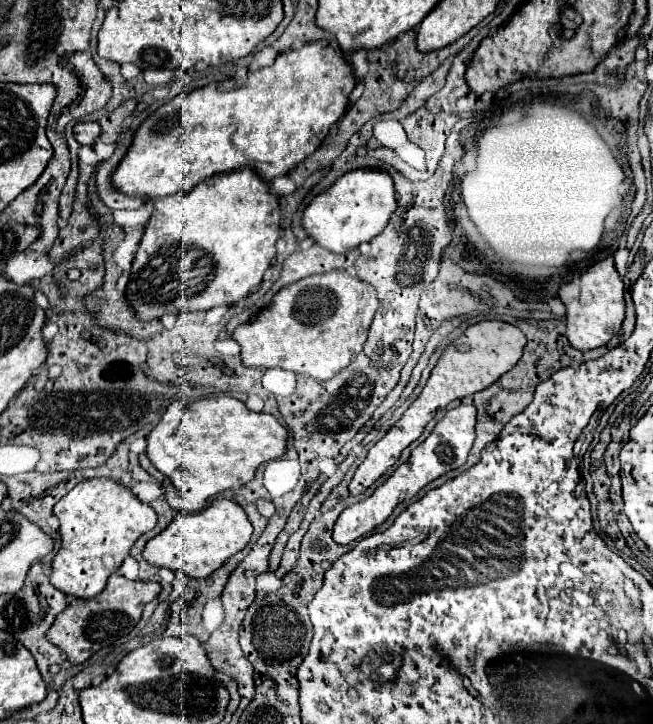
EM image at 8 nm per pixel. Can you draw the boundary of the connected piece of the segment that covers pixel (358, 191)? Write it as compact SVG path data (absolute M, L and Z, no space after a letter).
M351 170L341 176L333 186L323 190L303 210L301 226L309 238L333 254L347 254L363 242L371 242L387 226L397 208L393 180L387 172L379 170Z

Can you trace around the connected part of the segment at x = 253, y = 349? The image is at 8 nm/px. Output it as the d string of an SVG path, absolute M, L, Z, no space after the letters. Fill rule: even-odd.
M347 272L317 274L281 288L281 292L273 296L273 302L263 308L251 322L237 326L231 338L241 346L241 360L247 368L283 368L317 380L329 380L351 364L351 356L361 352L377 308L377 292L363 280L351 278Z

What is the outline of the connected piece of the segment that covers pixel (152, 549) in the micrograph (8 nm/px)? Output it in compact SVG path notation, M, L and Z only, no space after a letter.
M215 498L201 512L183 512L171 524L153 536L143 550L143 558L157 568L181 570L191 578L207 578L225 564L235 552L243 550L251 538L253 526L239 504L227 498Z

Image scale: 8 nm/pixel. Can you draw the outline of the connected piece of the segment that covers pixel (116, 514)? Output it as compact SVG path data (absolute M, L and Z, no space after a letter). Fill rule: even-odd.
M105 478L79 482L55 504L53 514L59 520L61 548L53 558L49 580L63 594L83 600L95 598L105 588L107 578L129 556L133 542L157 524L157 514L149 504L143 504L121 482Z

